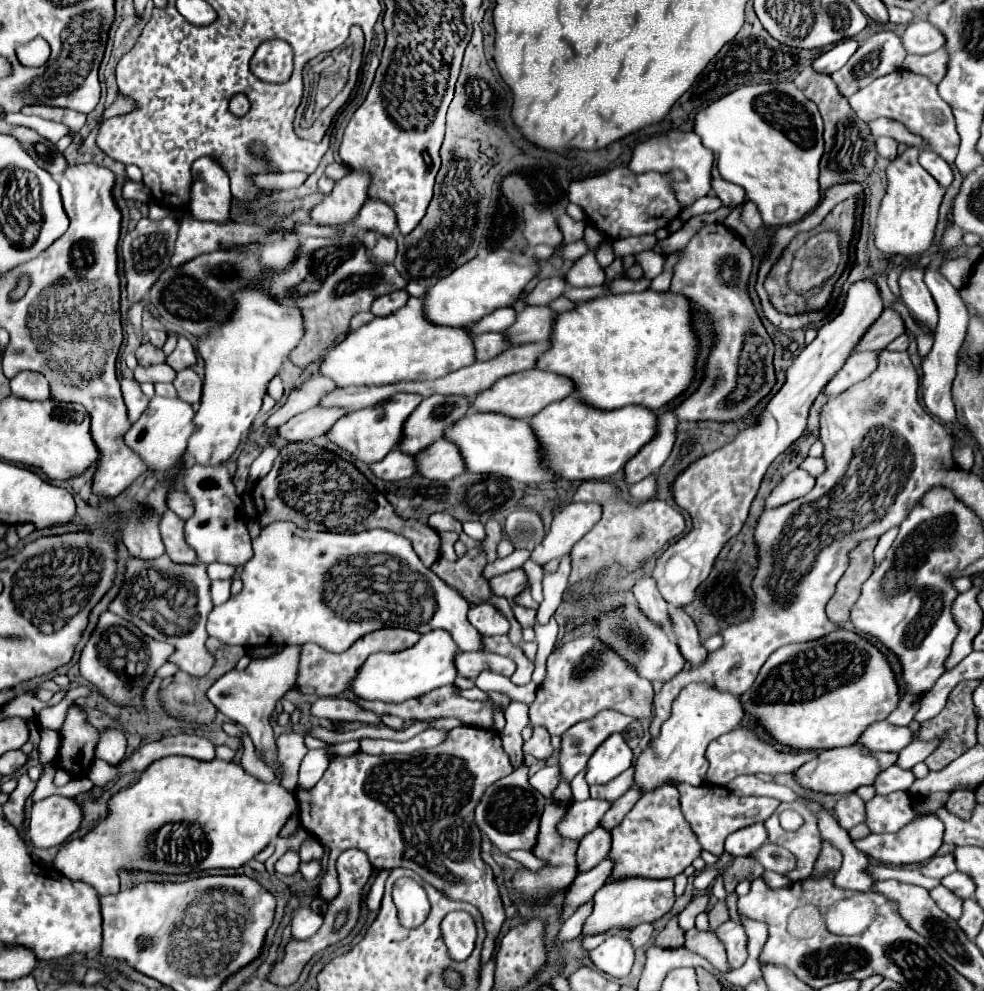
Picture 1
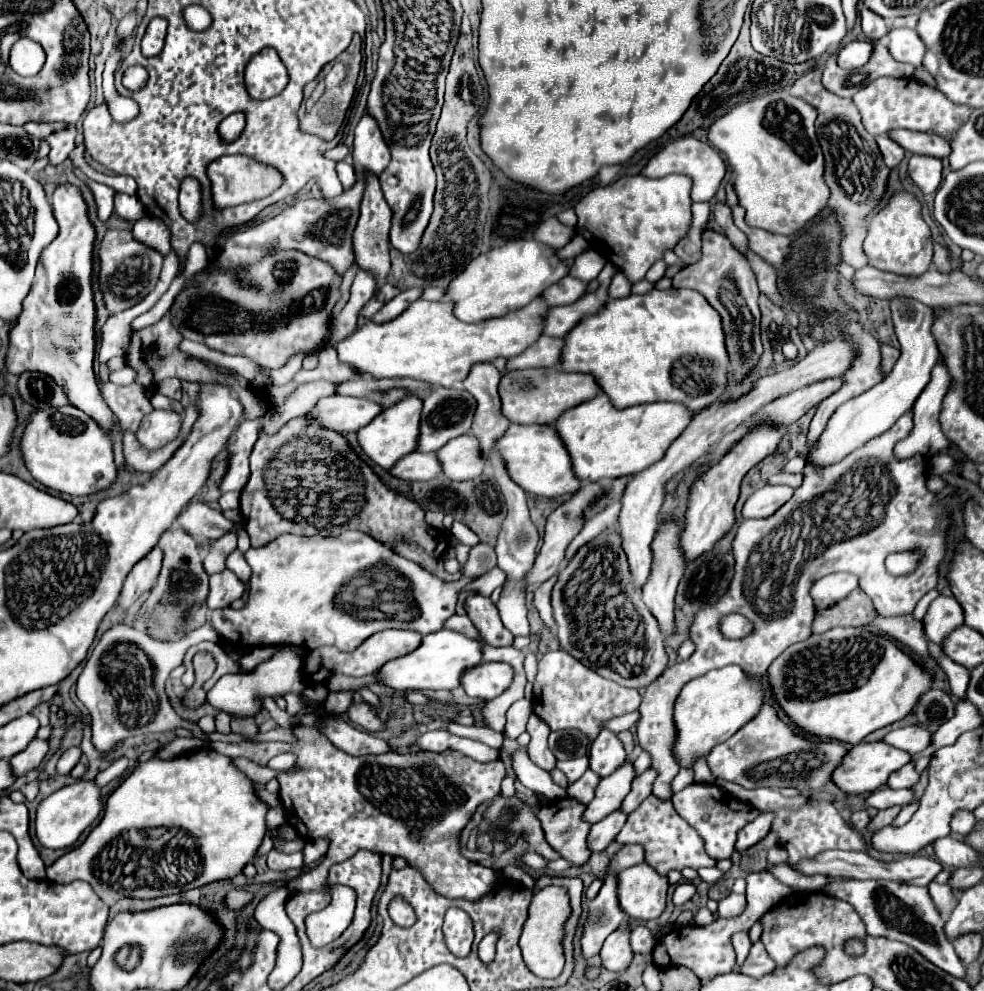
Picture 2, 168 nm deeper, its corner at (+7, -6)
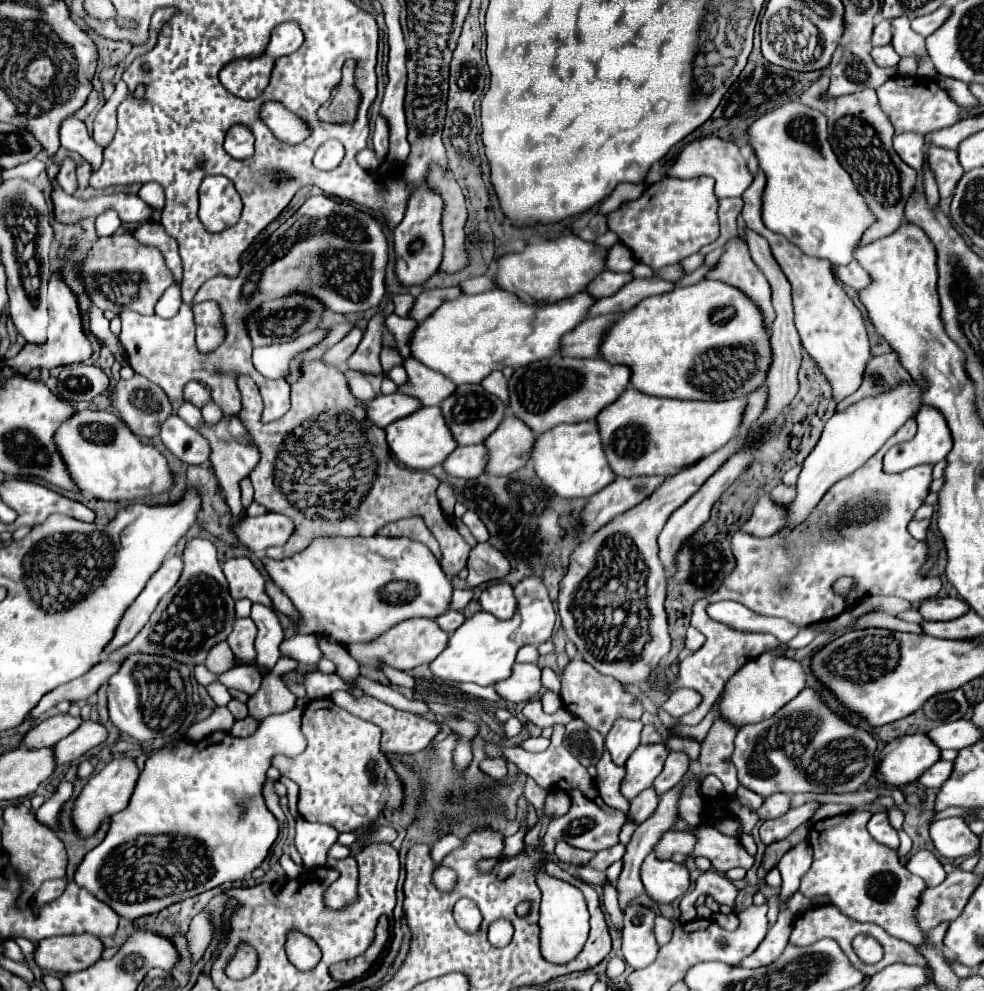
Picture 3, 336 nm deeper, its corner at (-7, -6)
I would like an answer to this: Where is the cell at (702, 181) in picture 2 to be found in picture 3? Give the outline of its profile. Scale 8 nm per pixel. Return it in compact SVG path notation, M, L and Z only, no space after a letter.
M707 136L701 140L695 140L683 148L677 162L669 170L669 176L679 178L697 178L697 176L711 176L715 178L715 194L717 198L729 198L729 196L741 196L753 182L753 176L747 168L745 158L739 152L739 146L731 140L723 140L719 136Z

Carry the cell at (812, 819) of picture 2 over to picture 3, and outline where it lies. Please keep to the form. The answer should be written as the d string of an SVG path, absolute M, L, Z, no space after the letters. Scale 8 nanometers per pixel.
M857 810L815 822L811 826L809 844L813 846L815 858L809 872L801 878L799 890L807 898L827 894L845 916L859 922L873 922L891 936L917 946L923 942L925 934L917 928L915 910L919 896L927 886L919 880L919 876L907 872L895 850L885 848L871 838L867 832L871 816L871 810Z

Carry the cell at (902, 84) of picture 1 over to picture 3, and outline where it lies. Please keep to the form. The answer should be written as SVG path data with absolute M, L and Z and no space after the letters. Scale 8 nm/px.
M893 76L877 90L877 94L879 94L879 104L881 104L883 112L889 116L889 120L895 126L895 134L935 132L935 130L955 124L961 114L961 108L947 96L947 92L943 88L939 88L937 80L933 80L933 78Z

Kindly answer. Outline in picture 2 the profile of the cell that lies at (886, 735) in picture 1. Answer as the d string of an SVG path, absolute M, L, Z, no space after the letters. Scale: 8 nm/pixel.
M905 726L905 728L899 728L899 730L891 730L883 738L883 742L887 742L893 748L915 754L915 752L921 752L929 746L931 734L929 734L929 730L925 730L921 726Z

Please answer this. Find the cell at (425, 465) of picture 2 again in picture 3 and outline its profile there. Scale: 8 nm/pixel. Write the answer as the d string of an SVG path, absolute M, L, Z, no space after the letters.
M459 446L443 462L447 474L455 478L475 478L487 468L487 446Z

